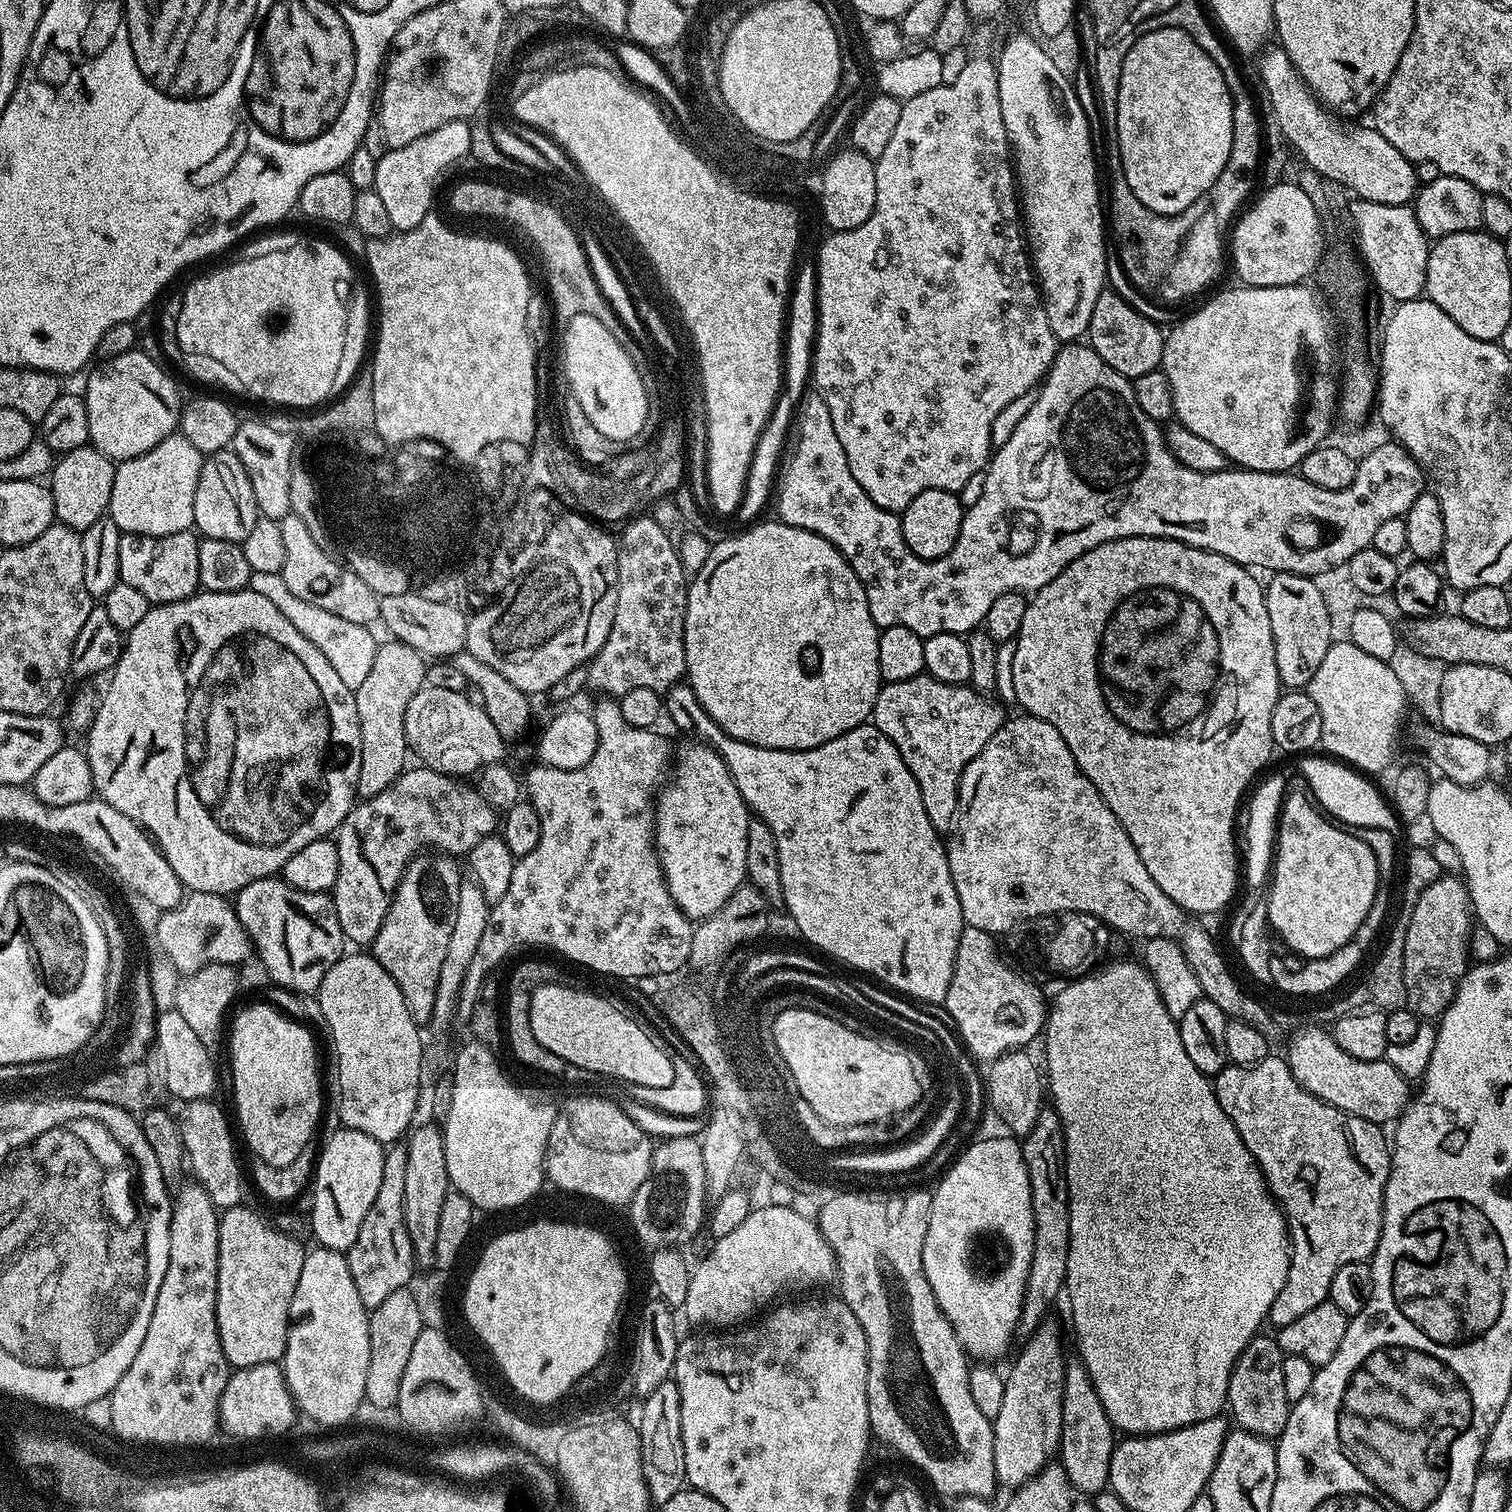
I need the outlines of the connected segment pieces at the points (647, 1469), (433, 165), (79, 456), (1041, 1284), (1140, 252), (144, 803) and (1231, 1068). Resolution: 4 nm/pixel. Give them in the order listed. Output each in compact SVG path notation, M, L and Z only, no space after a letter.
M669 1378L643 1400L641 1433L642 1474L646 1478L648 1493L652 1495L653 1505L670 1502L674 1494L685 1491L688 1484L686 1474L686 1454L682 1446L682 1398L678 1394L675 1379Z
M468 120L446 122L446 126L438 126L438 130L430 130L430 134L422 134L422 138L414 138L401 148L388 148L383 158L376 162L376 183L374 190L378 198L382 198L393 229L405 232L418 222L425 220L433 211L432 199L436 196L436 183L440 175L451 164L459 162L472 151L470 138L472 126Z
M91 446L63 453L53 463L50 473L56 520L77 530L94 526L94 522L105 516L110 506L110 490L114 490L115 473L116 464L113 460Z
M1051 1107L1040 1109L1034 1130L1023 1137L1024 1161L1030 1178L1032 1213L1034 1214L1034 1254L1030 1258L1030 1274L1024 1291L1018 1332L1027 1338L1049 1315L1052 1303L1061 1299L1068 1279L1070 1254L1070 1210L1068 1184L1064 1180L1064 1127Z
M1112 154L1112 157L1109 158L1108 172L1112 175L1112 189L1109 192L1107 189L1106 192L1107 227L1120 230L1125 224L1129 228L1126 232L1127 240L1136 242L1132 246L1132 260L1125 262L1124 272L1138 287L1153 287L1155 289L1168 275L1169 268L1180 252L1181 244L1183 243L1180 236L1183 236L1184 232L1191 228L1192 221L1196 220L1196 217L1204 212L1206 201L1204 197L1198 198L1198 202L1194 202L1191 206L1186 206L1186 210L1182 210L1176 216L1163 216L1146 206L1142 206L1142 202L1138 202L1137 196L1134 195L1134 190L1130 190L1130 185L1126 182L1119 155Z
M200 590L195 596L185 600L149 607L146 618L142 618L142 622L138 622L138 626L134 626L132 631L127 633L124 649L120 651L120 657L116 667L110 673L110 679L112 681L109 682L108 689L103 689L102 695L99 697L96 716L86 731L86 737L88 737L86 755L90 762L92 787L99 799L105 800L110 806L114 806L114 810L122 810L122 814L126 814L126 818L130 818L135 824L140 825L156 841L157 848L166 858L166 862L170 866L174 866L174 874L178 874L178 878L184 883L185 889L192 892L209 892L219 896L228 896L250 886L250 882L258 882L267 876L276 876L286 866L286 862L290 862L291 856L298 854L298 850L302 850L302 846L310 846L310 842L331 837L339 829L340 823L346 818L346 814L350 814L350 810L357 803L358 766L362 766L362 734L358 726L356 693L346 686L346 682L342 682L342 678L338 678L334 666L330 666L330 662L326 662L326 654L322 654L322 650L318 650L318 646L314 646L314 642L310 642L310 638L302 638L302 634L298 634L297 628L274 607L274 602L262 598L262 594L254 594L250 590L242 592L205 592Z
M1270 1054L1265 1060L1249 1068L1241 1064L1229 1063L1227 1068L1223 1068L1222 1071L1214 1077L1214 1087L1216 1089L1216 1097L1222 1106L1222 1110L1226 1110L1230 1122L1234 1122L1234 1126L1246 1146L1246 1150L1250 1150L1250 1154L1255 1158L1256 1164L1264 1175L1264 1181L1268 1184L1272 1195L1276 1197L1276 1203L1280 1205L1284 1213L1284 1219L1288 1221L1288 1238L1290 1241L1288 1277L1282 1286L1282 1290L1278 1290L1278 1298L1274 1298L1274 1306L1270 1306L1268 1320L1271 1321L1271 1323L1274 1322L1273 1325L1275 1325L1277 1329L1282 1326L1290 1326L1290 1322L1295 1322L1298 1318L1302 1318L1302 1314L1307 1314L1308 1311L1314 1310L1314 1306L1323 1304L1328 1300L1330 1282L1334 1282L1334 1274L1338 1274L1338 1270L1342 1270L1342 1266L1346 1266L1350 1262L1371 1261L1374 1250L1378 1246L1378 1238L1382 1234L1384 1191L1386 1190L1386 1182L1390 1174L1390 1166L1392 1165L1390 1140L1381 1125L1371 1124L1362 1118L1346 1114L1342 1110L1330 1106L1325 1100L1319 1100L1317 1096L1306 1091L1294 1078L1294 1074L1290 1070L1287 1059L1285 1059L1283 1055L1276 1056L1276 1054Z

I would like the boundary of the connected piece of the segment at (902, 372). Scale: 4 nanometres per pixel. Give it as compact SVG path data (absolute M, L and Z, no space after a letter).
M976 56L968 60L960 68L960 73L947 82L934 86L934 90L926 90L926 94L918 94L918 98L910 98L903 101L898 114L898 127L894 135L890 137L890 143L886 145L886 151L878 157L874 163L876 166L876 197L874 198L874 210L862 226L845 232L832 232L820 244L820 253L814 257L816 270L816 306L819 312L819 320L816 324L816 339L814 355L811 365L811 379L814 381L815 391L830 406L830 418L834 422L834 434L838 434L838 442L842 442L842 450L846 450L846 462L850 462L850 474L854 474L858 486L866 490L866 498L874 502L887 512L903 514L906 506L922 494L922 490L946 490L959 493L974 474L984 472L987 469L989 459L994 451L990 438L990 426L994 426L994 417L1005 408L1014 398L1022 398L1022 394L1033 391L1048 375L1048 367L1054 362L1058 341L1054 330L1050 330L1050 322L1046 318L1044 301L1038 287L1038 281L1034 275L1034 269L1030 259L1029 249L1026 247L1026 232L1022 227L1022 204L1018 199L1018 181L1014 175L1014 164L1010 159L1010 145L1008 143L1008 131L1002 122L1002 102L998 102L998 74L996 73L996 60L987 60L984 56Z

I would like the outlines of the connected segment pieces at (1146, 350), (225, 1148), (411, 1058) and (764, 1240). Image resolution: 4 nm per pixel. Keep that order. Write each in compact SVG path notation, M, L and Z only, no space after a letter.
M1105 290L1098 294L1098 302L1094 302L1094 314L1090 314L1090 326L1086 333L1087 343L1107 362L1118 374L1135 378L1142 374L1150 374L1161 367L1160 359L1164 353L1166 336L1148 316L1143 316L1128 300L1123 300L1116 292Z
M215 1099L210 1100L190 1100L183 1105L184 1108L178 1112L178 1123L180 1133L182 1134L182 1142L184 1143L184 1155L186 1157L187 1167L192 1167L195 1183L201 1184L206 1190L206 1194L210 1194L210 1202L214 1202L214 1206L218 1210L225 1208L238 1208L245 1203L244 1200L244 1180L246 1184L246 1176L240 1173L240 1160L236 1157L236 1144L232 1141L232 1132L234 1136L234 1128L228 1125L228 1116L222 1109L216 1105Z
M371 954L365 956L341 956L326 978L322 978L318 989L320 1012L328 1023L328 1032L332 1035L332 1048L336 1051L336 1080L340 1083L340 1116L338 1120L343 1127L362 1130L370 1134L385 1146L392 1146L396 1140L413 1127L416 1116L416 1103L420 1100L420 1068L425 1067L424 1049L420 1044L421 1025L410 1014L402 990L390 978L390 974Z
M765 1203L763 1207L753 1207L746 1222L742 1222L742 1226L737 1226L732 1233L726 1234L726 1238L715 1241L701 1258L700 1265L691 1269L690 1290L686 1290L686 1302L682 1309L682 1316L690 1323L709 1324L712 1327L709 1329L712 1330L732 1330L751 1321L755 1312L763 1313L769 1306L775 1305L784 1298L779 1296L784 1296L787 1292L820 1288L837 1279L836 1255L830 1250L826 1238L820 1233L819 1223L813 1217L811 1220L810 1217L803 1216L796 1212L795 1207L774 1206L770 1203Z

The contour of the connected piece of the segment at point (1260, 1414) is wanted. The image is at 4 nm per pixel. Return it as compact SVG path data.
M1257 1334L1246 1346L1246 1350L1236 1359L1234 1370L1230 1374L1227 1411L1232 1411L1231 1419L1236 1419L1237 1429L1265 1438L1279 1438L1286 1430L1290 1405L1286 1398L1286 1389L1282 1375L1284 1351L1271 1335Z

